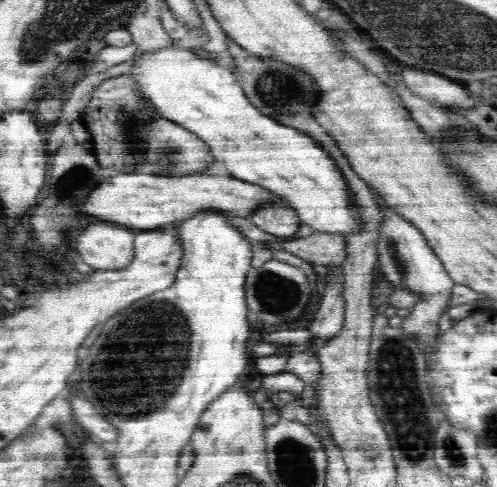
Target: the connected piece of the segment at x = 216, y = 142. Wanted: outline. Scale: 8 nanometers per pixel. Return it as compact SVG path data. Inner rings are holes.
M162 48L161 52L145 56L137 62L133 80L138 83L142 94L149 98L149 105L157 109L164 118L177 120L177 125L185 126L185 129L210 146L209 150L222 172L245 182L257 183L281 196L281 199L285 199L285 204L295 210L302 224L311 226L316 232L341 235L353 234L363 228L361 215L357 211L359 205L353 203L354 197L333 157L315 139L258 112L244 94L237 78L215 60L197 58L191 50Z

